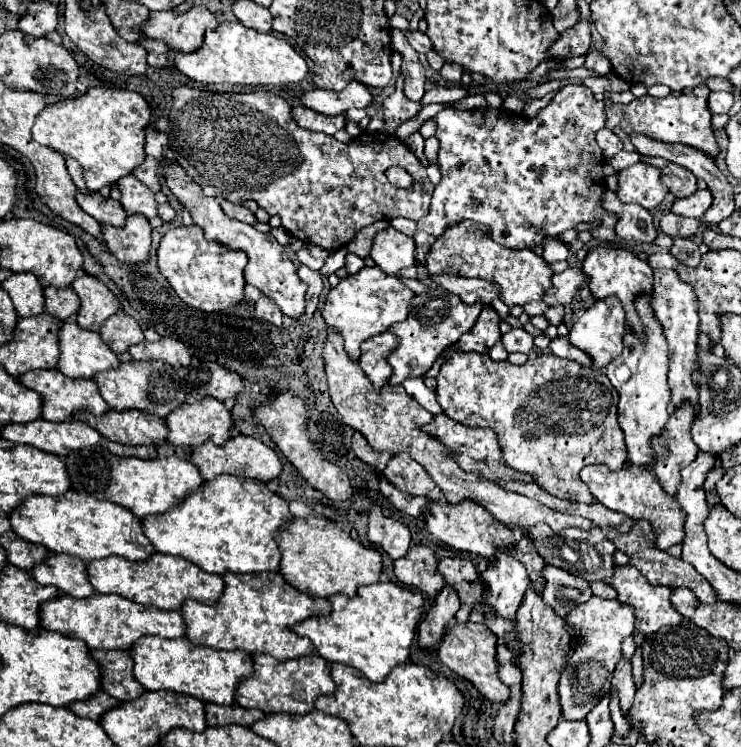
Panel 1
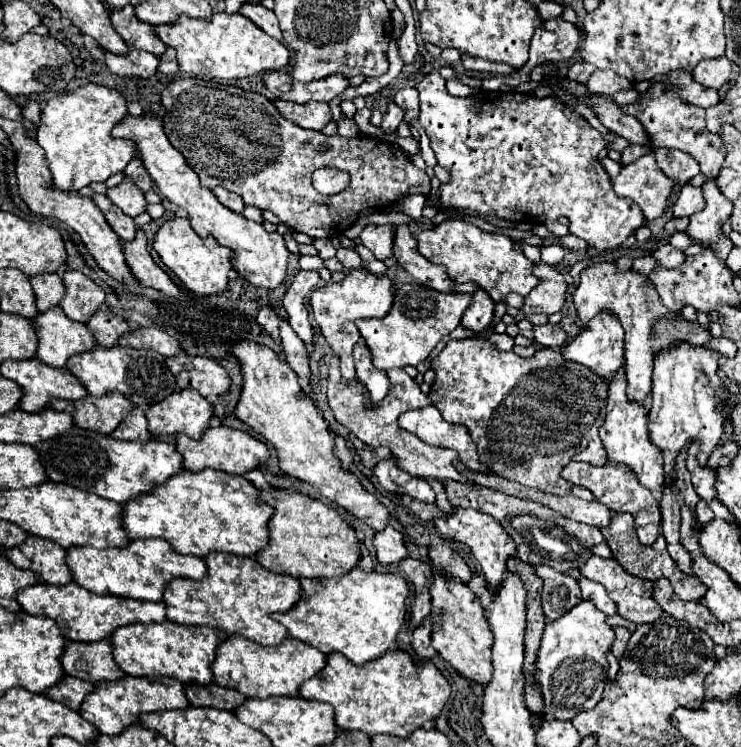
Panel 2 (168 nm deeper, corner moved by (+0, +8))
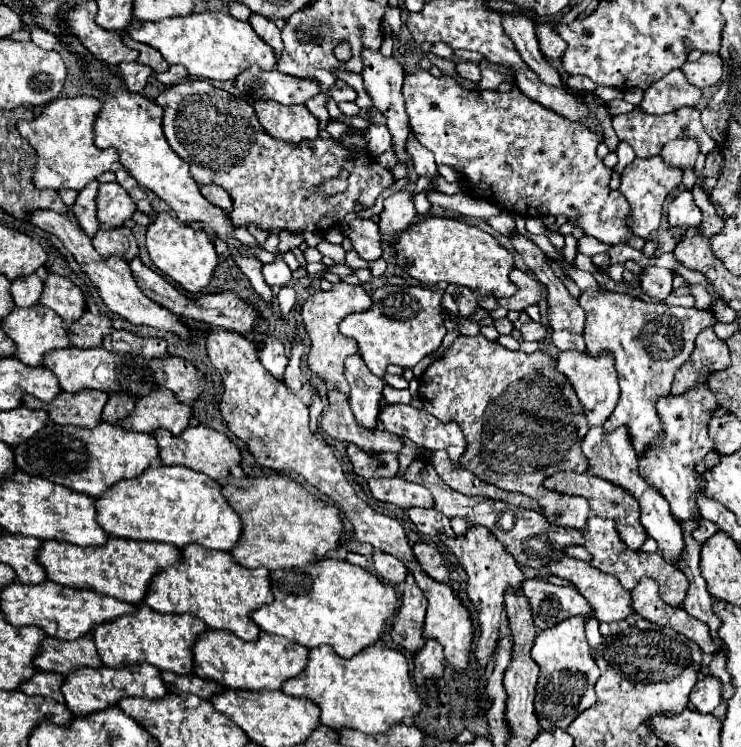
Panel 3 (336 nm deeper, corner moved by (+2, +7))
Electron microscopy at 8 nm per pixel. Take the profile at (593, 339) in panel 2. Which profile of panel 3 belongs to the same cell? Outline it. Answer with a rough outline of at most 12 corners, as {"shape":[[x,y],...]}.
{"shape":[[564,351],[556,371],[572,383],[590,427],[614,411],[614,359]]}

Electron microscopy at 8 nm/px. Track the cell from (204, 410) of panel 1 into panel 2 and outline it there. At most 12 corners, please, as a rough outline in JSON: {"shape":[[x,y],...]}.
{"shape":[[180,390],[146,412],[152,434],[200,438],[214,416],[194,390]]}

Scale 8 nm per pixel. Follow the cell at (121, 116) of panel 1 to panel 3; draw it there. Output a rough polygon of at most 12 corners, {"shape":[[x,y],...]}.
{"shape":[[56,99],[16,123],[38,189],[82,189],[118,163],[94,145],[102,101]]}

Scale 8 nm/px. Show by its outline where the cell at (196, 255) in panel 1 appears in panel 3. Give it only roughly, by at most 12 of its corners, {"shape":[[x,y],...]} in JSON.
{"shape":[[158,213],[146,249],[188,293],[212,279],[208,233]]}

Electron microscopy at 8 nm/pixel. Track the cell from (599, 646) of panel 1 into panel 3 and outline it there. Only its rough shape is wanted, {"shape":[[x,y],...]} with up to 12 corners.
{"shape":[[586,617],[540,631],[534,711],[566,729],[596,703]]}

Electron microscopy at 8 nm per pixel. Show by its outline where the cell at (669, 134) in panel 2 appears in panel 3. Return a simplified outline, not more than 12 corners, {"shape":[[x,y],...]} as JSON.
{"shape":[[700,111],[612,117],[618,139],[636,157],[654,157],[668,141],[696,139],[708,155],[718,143],[704,131]]}

